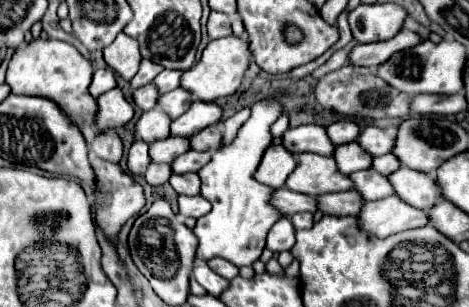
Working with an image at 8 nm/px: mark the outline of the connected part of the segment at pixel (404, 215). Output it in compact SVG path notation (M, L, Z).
M397 196L365 202L361 212L357 214L357 224L361 224L361 230L377 238L393 236L397 232L405 232L411 228L421 228L427 222L429 218L423 210L407 206Z

